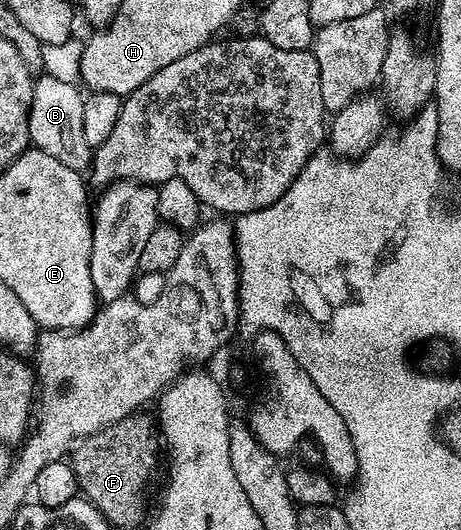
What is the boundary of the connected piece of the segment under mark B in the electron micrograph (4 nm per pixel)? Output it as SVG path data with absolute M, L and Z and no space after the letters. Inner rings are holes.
M42 74L34 80L32 102L30 103L30 117L28 130L30 143L40 149L56 162L64 162L72 170L85 173L89 169L92 150L88 142L84 142L84 106L85 99L78 97L79 85L60 82L59 79Z

